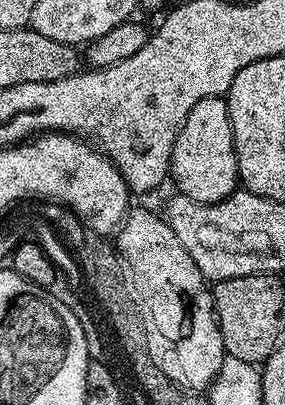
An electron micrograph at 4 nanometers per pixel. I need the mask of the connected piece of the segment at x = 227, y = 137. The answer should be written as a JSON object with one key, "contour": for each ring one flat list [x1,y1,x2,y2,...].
{"contour":[[225,97,200,100,188,112,174,141,169,177,178,185,175,186,177,193,197,202,222,202,239,189,234,133]]}

